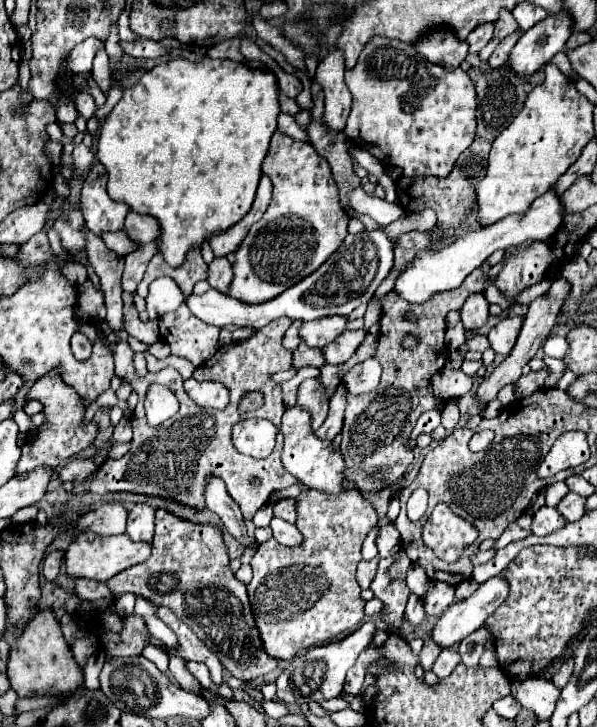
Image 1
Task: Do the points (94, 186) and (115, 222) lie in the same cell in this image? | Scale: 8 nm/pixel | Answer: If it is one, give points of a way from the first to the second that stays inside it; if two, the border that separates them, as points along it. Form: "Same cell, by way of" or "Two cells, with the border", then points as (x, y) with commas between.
Same cell, by way of (105, 204)

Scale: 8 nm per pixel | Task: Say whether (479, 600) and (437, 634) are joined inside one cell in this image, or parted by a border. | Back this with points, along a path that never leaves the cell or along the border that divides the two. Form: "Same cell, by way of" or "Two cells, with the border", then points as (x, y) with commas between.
Same cell, by way of (456, 621)

